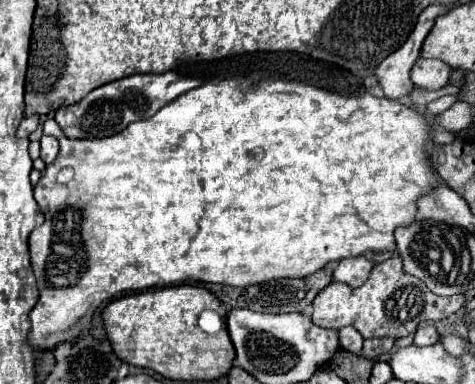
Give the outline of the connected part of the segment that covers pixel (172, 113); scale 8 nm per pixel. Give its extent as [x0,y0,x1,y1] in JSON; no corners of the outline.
[27,78,437,350]

